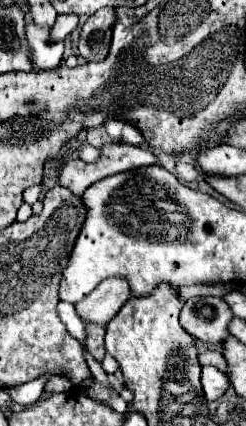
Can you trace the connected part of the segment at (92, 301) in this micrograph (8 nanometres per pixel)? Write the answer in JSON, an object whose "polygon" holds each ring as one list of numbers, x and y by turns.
{"polygon":[[105,279,83,301,75,303,75,311,83,323,107,325,129,297,129,285,123,279]]}

